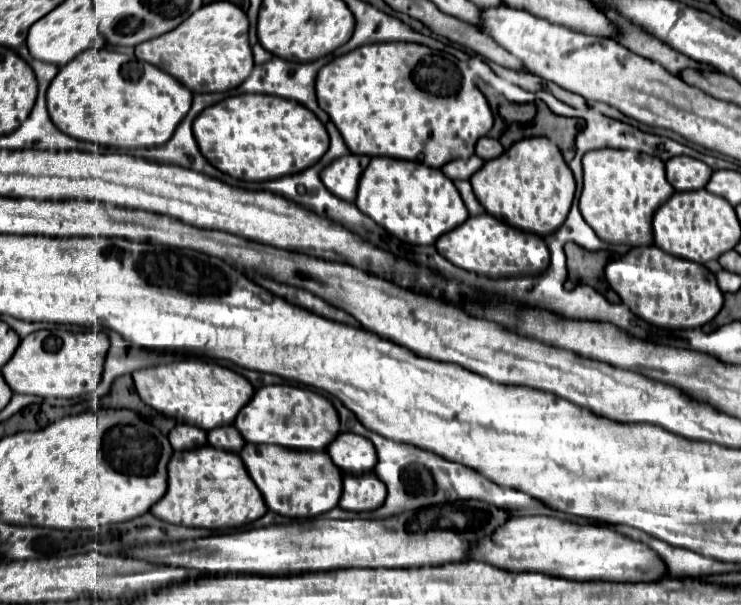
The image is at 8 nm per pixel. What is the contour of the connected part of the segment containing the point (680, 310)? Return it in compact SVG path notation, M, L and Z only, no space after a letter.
M657 246L631 248L625 256L607 264L605 278L609 287L621 296L623 304L627 304L635 316L659 328L699 328L711 322L723 306L723 292L717 288L713 272L709 272L703 264L675 258Z

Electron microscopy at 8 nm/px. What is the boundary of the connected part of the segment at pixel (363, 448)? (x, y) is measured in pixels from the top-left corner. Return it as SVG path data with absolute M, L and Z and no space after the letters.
M353 432L339 434L327 446L327 454L345 474L365 474L371 472L377 464L377 454L371 440Z

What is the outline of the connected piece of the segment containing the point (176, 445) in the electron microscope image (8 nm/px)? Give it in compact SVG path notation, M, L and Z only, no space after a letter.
M177 424L169 432L169 442L173 444L173 450L185 450L185 448L199 448L201 444L207 444L207 432L189 426L189 424Z

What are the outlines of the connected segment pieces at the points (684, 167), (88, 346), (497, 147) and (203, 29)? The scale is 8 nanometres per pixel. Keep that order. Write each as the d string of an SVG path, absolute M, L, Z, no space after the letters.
M675 156L665 162L667 180L675 190L699 190L705 188L713 170L701 160L689 156Z
M59 328L39 330L21 340L19 348L11 356L11 360L1 368L1 372L3 372L5 382L15 394L35 394L35 396L45 396L45 398L75 398L81 394L89 394L99 386L107 350L109 350L109 338L103 332L89 330L89 332L73 334Z
M481 138L475 146L475 154L481 156L483 160L491 160L491 158L497 158L503 154L503 146L499 144L499 140L493 140L493 138Z
M211 2L193 12L175 30L135 46L135 56L169 72L195 94L227 92L237 88L253 66L247 30L249 20L239 6L231 2Z

